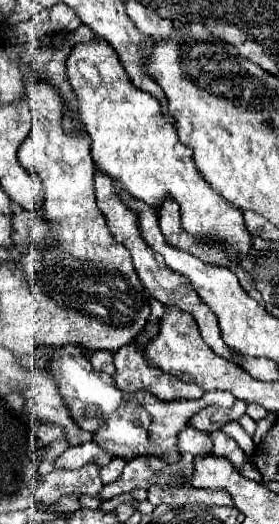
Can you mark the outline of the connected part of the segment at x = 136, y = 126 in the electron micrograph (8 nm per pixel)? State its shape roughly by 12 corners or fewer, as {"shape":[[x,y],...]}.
{"shape":[[104,41],[68,83],[92,159],[124,191],[180,205],[186,233],[250,255],[242,211],[194,167],[160,101]]}

